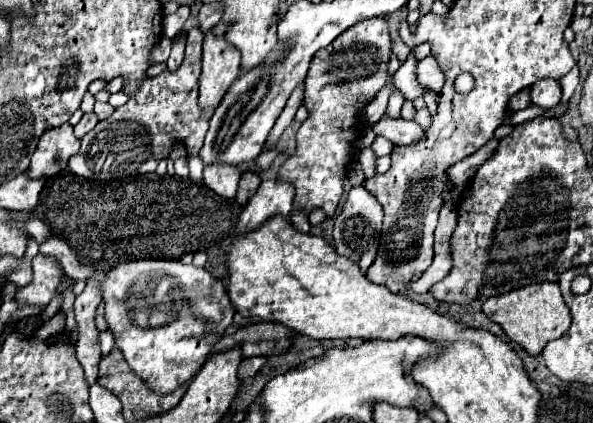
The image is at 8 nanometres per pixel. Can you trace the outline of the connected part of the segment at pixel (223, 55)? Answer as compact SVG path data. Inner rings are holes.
M211 30L203 42L203 72L199 78L199 104L215 110L223 94L239 76L241 54L235 46L227 44L225 36L215 36Z

